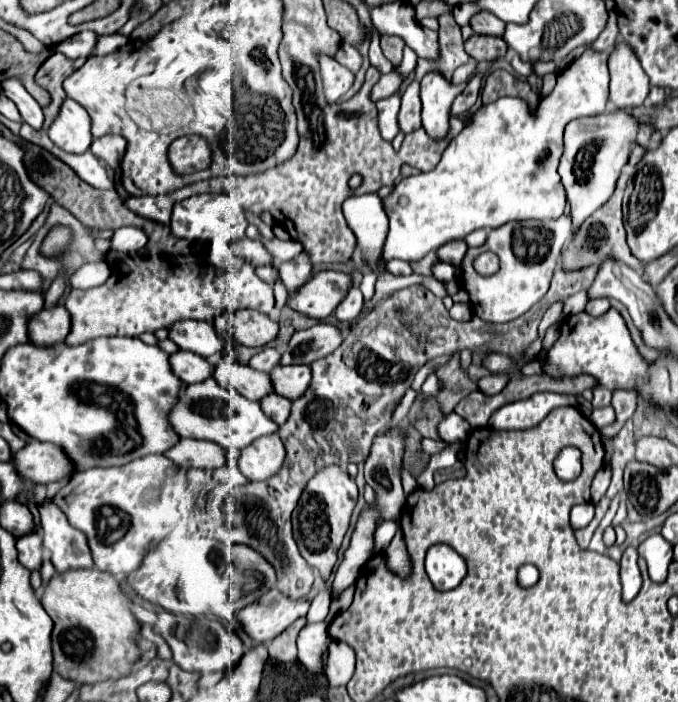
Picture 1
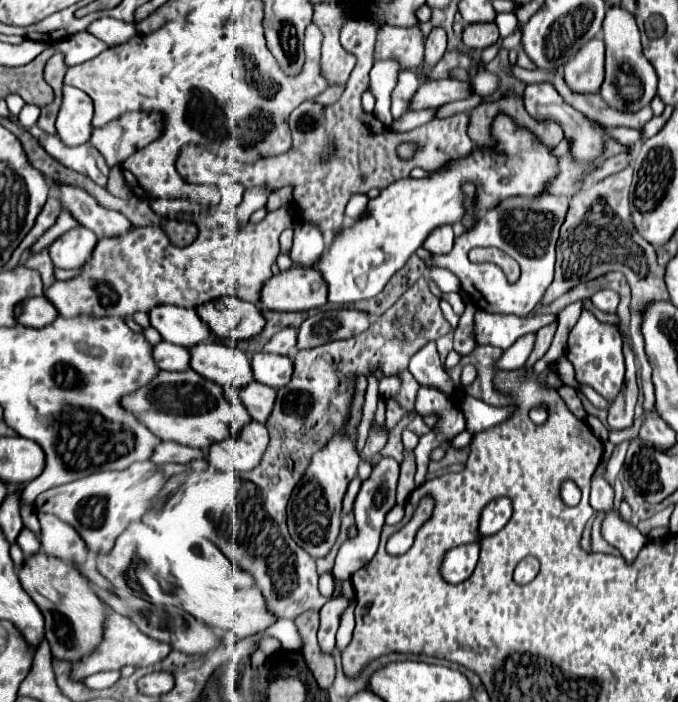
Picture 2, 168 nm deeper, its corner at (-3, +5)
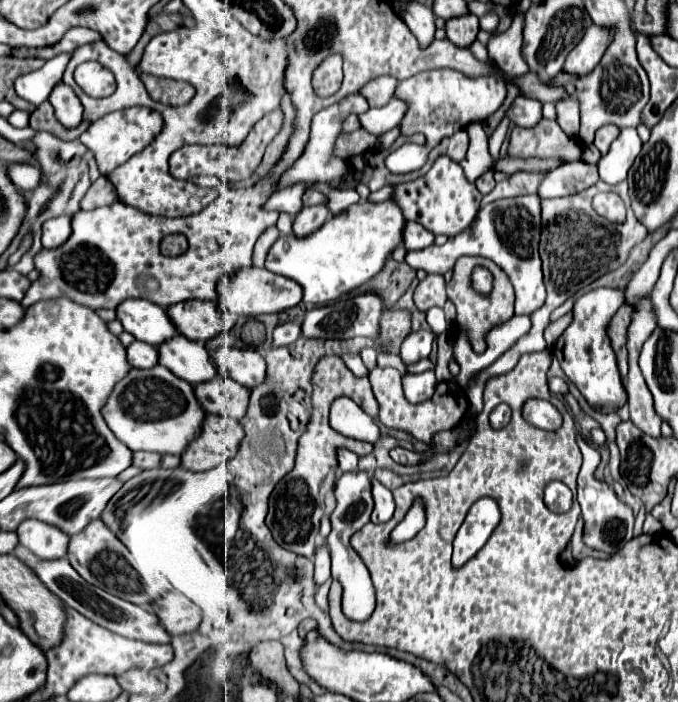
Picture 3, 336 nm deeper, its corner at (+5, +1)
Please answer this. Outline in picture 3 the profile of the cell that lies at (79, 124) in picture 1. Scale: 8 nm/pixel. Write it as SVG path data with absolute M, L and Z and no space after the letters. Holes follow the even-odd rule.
M63 81L55 85L55 89L51 91L51 97L49 97L51 105L55 107L55 117L65 125L65 127L77 127L81 123L81 117L83 117L83 107L81 107L81 101L79 97L75 95L75 91L65 85Z

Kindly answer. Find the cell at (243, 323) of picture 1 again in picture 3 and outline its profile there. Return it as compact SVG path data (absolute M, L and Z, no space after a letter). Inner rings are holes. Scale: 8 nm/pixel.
M181 301L167 309L173 325L191 341L207 341L217 337L235 323L233 317L217 311L213 301Z

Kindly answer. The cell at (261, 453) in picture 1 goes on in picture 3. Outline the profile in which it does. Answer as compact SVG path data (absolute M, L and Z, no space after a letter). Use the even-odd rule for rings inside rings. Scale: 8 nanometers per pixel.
M205 415L199 435L181 453L181 465L189 471L213 469L237 453L241 439L243 431L239 421L221 415Z

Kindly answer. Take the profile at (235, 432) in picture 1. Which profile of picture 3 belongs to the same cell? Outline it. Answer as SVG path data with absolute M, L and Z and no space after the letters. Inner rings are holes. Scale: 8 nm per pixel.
M161 365L151 369L133 369L117 381L101 407L101 415L113 435L133 453L153 451L161 455L179 455L191 443L193 435L197 435L201 419L205 419L205 411L197 405L193 387Z

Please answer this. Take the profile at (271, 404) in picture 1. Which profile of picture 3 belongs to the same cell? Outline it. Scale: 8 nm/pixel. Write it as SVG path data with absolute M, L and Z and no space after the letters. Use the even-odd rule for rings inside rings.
M217 373L211 381L193 385L193 391L205 413L227 415L233 419L241 419L241 415L245 415L249 389L221 373Z

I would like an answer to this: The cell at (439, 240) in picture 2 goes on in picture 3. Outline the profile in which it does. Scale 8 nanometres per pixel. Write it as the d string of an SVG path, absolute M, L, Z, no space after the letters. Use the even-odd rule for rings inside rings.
M405 221L403 227L403 245L405 249L425 249L429 245L433 245L433 233L425 231L421 225L413 223L413 221Z

